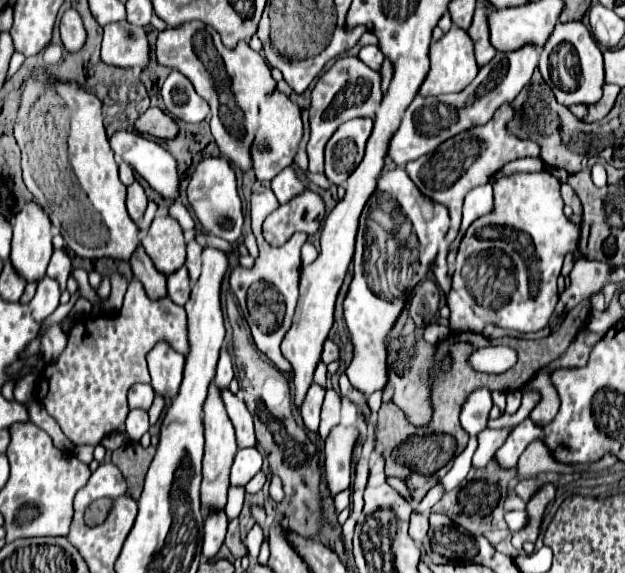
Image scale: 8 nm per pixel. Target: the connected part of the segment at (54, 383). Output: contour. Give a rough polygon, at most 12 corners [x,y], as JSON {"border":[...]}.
{"border":[[137,279],[117,317],[77,319],[37,393],[73,445],[125,425],[185,309]]}

